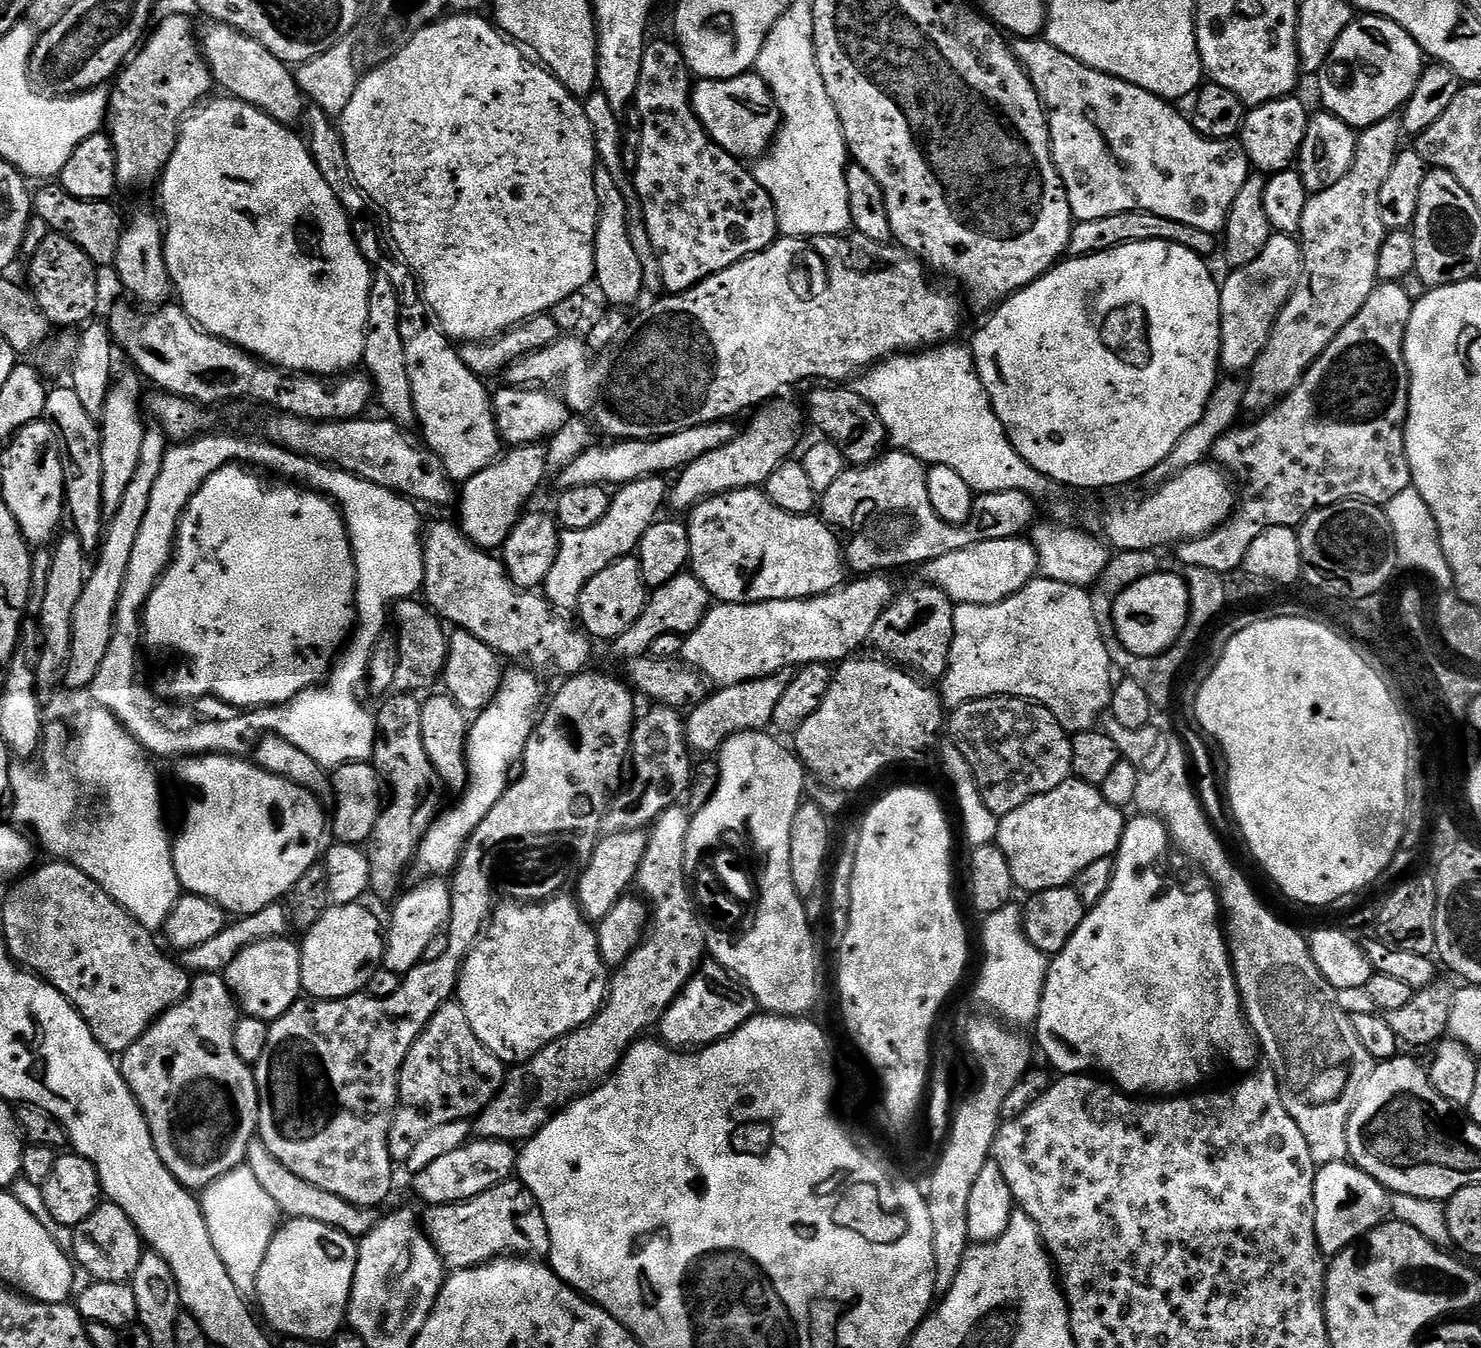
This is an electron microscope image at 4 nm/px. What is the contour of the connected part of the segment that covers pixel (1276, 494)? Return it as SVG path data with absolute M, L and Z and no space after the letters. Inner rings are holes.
M1377 283L1376 289L1370 294L1370 298L1366 298L1366 306L1362 306L1362 310L1358 310L1358 314L1354 314L1354 318L1350 318L1350 322L1346 322L1346 326L1342 326L1338 338L1334 338L1334 342L1330 342L1330 346L1326 346L1326 350L1322 350L1320 357L1304 371L1304 377L1298 382L1298 386L1294 386L1290 390L1288 396L1282 397L1274 407L1268 409L1259 418L1253 419L1256 420L1253 424L1241 423L1228 431L1222 438L1218 438L1218 442L1212 447L1215 463L1223 466L1229 473L1235 474L1238 480L1238 475L1240 475L1240 480L1244 483L1244 492L1242 488L1238 496L1238 507L1228 517L1227 522L1204 536L1183 541L1175 549L1175 552L1177 551L1176 556L1185 564L1185 569L1201 568L1202 570L1214 570L1221 574L1236 571L1239 573L1244 567L1246 550L1250 550L1254 538L1258 538L1258 534L1262 534L1274 526L1296 528L1304 523L1304 519L1310 513L1343 500L1359 498L1368 501L1369 504L1387 506L1390 498L1394 498L1394 494L1402 494L1402 490L1412 487L1412 471L1410 470L1410 462L1406 458L1406 434L1404 433L1408 421L1408 367L1404 361L1404 335L1406 334L1406 326L1410 322L1413 303L1410 294L1406 294L1403 283Z

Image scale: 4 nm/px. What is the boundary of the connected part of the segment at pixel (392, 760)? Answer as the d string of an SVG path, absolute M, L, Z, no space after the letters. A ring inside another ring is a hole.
M396 694L385 699L380 709L375 709L376 740L373 742L370 761L380 775L383 787L392 795L392 805L383 809L382 815L370 834L366 851L370 862L371 895L380 900L395 901L398 896L396 883L400 871L420 850L420 843L436 819L437 809L420 808L420 800L432 800L436 796L438 778L432 769L422 742L421 697L416 694Z

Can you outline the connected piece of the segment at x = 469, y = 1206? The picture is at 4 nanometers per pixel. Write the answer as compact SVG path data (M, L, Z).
M513 1178L494 1186L494 1190L486 1190L486 1194L478 1194L478 1198L470 1198L465 1204L438 1204L427 1209L428 1213L422 1216L422 1227L432 1239L432 1245L438 1250L440 1259L444 1261L445 1269L452 1272L461 1272L467 1268L479 1268L481 1264L488 1264L497 1258L544 1258L551 1253L550 1230L546 1230L546 1218L530 1190L520 1183L519 1179Z

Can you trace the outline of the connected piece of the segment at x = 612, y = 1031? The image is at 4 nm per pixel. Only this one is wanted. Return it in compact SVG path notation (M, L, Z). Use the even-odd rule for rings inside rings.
M681 808L665 809L648 832L646 854L635 882L650 913L646 935L627 962L611 973L604 1007L589 1024L550 1042L537 1056L525 1064L515 1065L505 1075L500 1093L475 1117L474 1132L479 1139L527 1142L561 1108L567 1108L573 1100L603 1084L616 1071L628 1047L659 1025L664 1011L678 998L705 959L706 928L692 907L686 882L686 834L690 830L690 816Z

